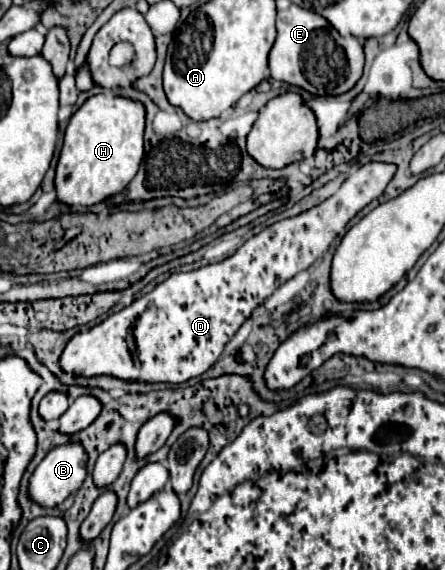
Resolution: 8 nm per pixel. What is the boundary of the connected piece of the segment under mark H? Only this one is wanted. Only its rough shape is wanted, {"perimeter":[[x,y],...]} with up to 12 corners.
{"perimeter":[[96,94],[70,118],[56,196],[120,194],[144,158],[144,106]]}

